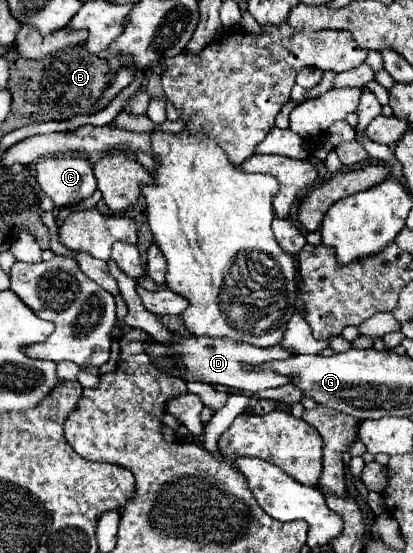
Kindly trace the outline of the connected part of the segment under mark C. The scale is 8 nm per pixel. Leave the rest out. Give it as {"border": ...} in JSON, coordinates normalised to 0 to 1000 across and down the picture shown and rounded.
{"border":[[[199,282],[97,286],[87,297],[87,322],[136,376],[160,373],[184,358],[218,358],[232,344],[223,300]]]}

